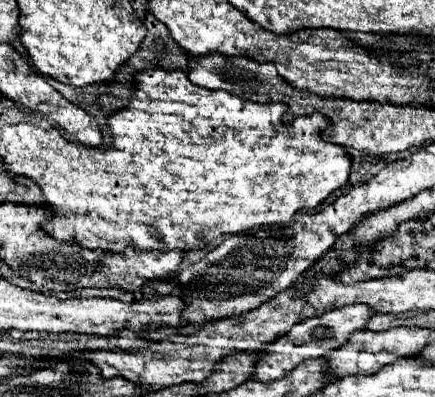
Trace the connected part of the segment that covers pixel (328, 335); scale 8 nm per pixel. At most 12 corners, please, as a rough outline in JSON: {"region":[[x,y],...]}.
{"region":[[348,305],[296,323],[262,349],[254,377],[282,379],[326,357],[376,311]]}

